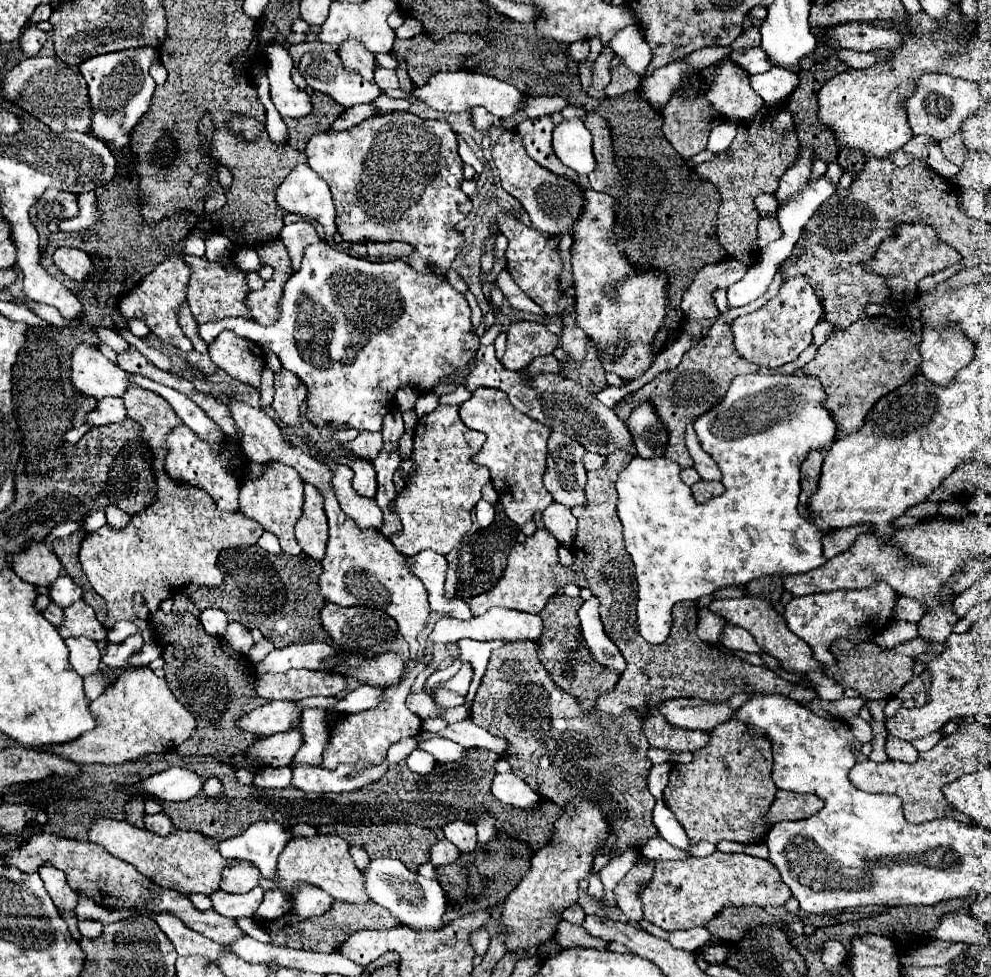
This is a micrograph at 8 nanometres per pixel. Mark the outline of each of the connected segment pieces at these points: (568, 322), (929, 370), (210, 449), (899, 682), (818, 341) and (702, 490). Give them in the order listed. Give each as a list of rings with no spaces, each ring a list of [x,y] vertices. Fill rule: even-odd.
[[[569,313],[563,317],[560,344],[563,350],[573,357],[573,361],[563,363],[563,367],[565,367],[563,375],[567,375],[569,369],[573,369],[581,361],[581,357],[585,355],[585,345],[587,345],[587,335],[583,333],[583,329],[579,329],[575,313]]]
[[[925,325],[921,337],[921,373],[937,385],[947,385],[975,355],[973,343],[951,325],[941,329]]]
[[[179,425],[171,429],[171,433],[165,437],[165,473],[169,475],[169,479],[177,485],[191,485],[203,489],[221,511],[239,509],[237,475],[243,475],[245,465],[247,465],[247,457],[241,453],[241,445],[231,443],[227,439],[219,445],[207,445],[187,425]],[[227,465],[231,465],[233,471],[229,471]]]
[[[917,637],[909,643],[897,645],[893,649],[879,649],[873,647],[873,643],[853,645],[847,639],[839,639],[833,645],[833,653],[837,657],[837,663],[831,667],[823,667],[829,677],[833,677],[837,683],[845,687],[853,687],[861,693],[863,699],[891,699],[897,695],[897,691],[911,681],[913,677],[913,665],[917,661],[917,655],[925,653],[931,647],[931,641],[925,637]]]
[[[819,321],[817,327],[813,327],[813,343],[819,347],[825,343],[825,339],[833,333],[833,325],[825,325],[825,321]]]
[[[703,479],[697,485],[693,485],[691,489],[693,489],[693,497],[695,497],[697,503],[705,503],[707,499],[717,497],[717,495],[721,495],[725,491],[721,481],[703,481]]]

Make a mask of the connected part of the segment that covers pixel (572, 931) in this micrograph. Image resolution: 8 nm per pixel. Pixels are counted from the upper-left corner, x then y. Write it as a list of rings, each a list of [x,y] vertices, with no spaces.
[[[561,921],[557,925],[555,941],[565,949],[571,949],[571,947],[587,947],[587,949],[599,949],[599,951],[609,949],[607,941],[603,941],[599,937],[591,937],[583,927],[577,927],[567,921]]]

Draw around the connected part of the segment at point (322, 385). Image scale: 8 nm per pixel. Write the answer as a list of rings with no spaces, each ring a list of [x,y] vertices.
[[[325,241],[305,247],[301,269],[285,285],[275,325],[265,327],[253,319],[235,317],[200,324],[199,334],[209,344],[223,329],[231,329],[239,337],[271,349],[283,367],[301,379],[307,387],[305,419],[317,429],[347,425],[357,431],[379,433],[397,389],[409,387],[421,393],[445,381],[461,383],[469,377],[469,365],[477,349],[477,337],[471,331],[471,309],[465,297],[453,291],[445,277],[419,273],[401,259],[385,263],[357,259],[333,249]]]

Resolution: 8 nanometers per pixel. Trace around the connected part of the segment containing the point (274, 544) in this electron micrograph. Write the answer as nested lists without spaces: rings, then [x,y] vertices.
[[[263,533],[263,537],[259,539],[259,543],[257,543],[259,547],[263,547],[263,549],[267,549],[267,551],[271,551],[271,553],[281,553],[281,545],[279,545],[279,539],[273,535],[273,533]]]

